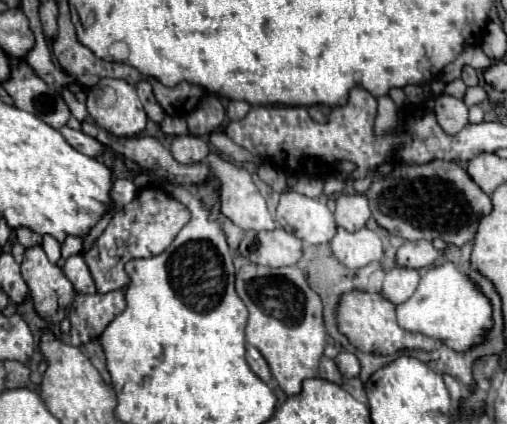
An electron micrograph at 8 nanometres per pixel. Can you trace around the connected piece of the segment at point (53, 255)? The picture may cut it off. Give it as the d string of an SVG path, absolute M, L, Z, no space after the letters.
M46 235L46 237L44 237L44 243L42 243L42 249L46 251L46 255L48 255L48 259L50 259L52 263L56 263L56 261L60 259L60 243L58 243L54 237Z

